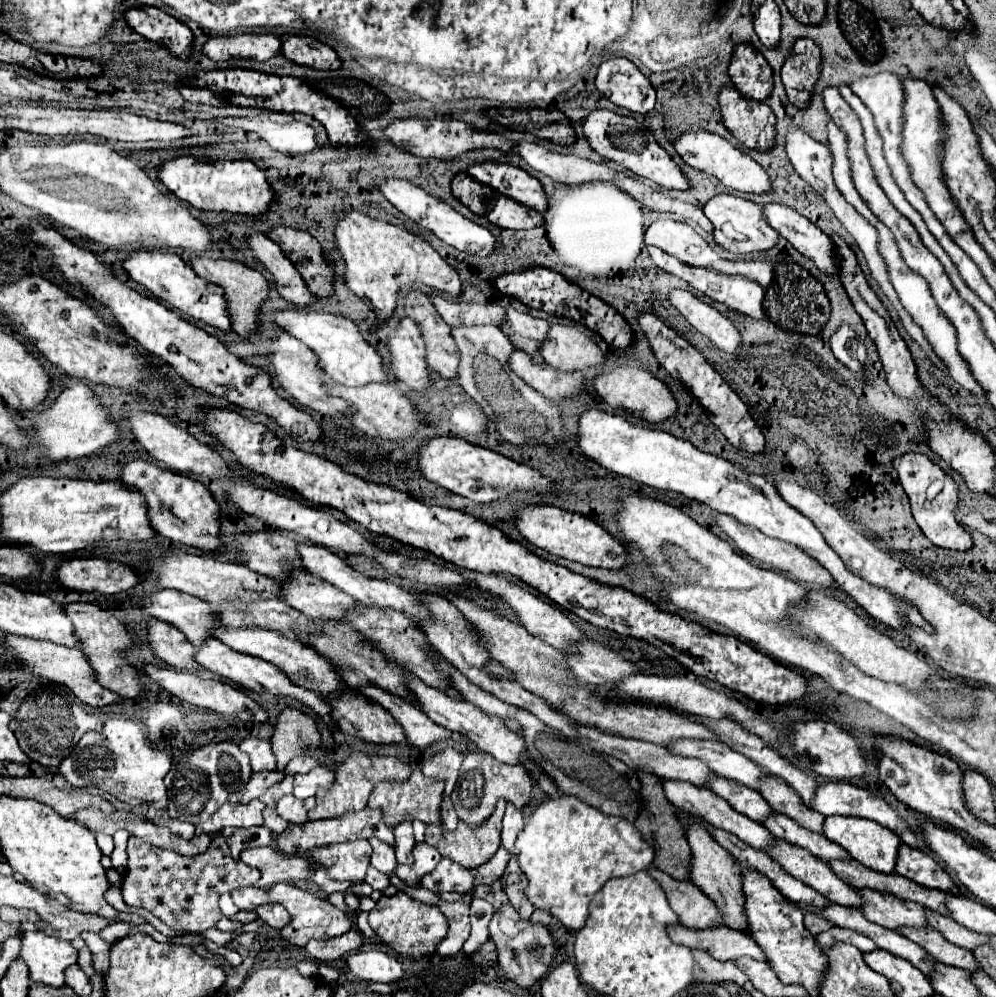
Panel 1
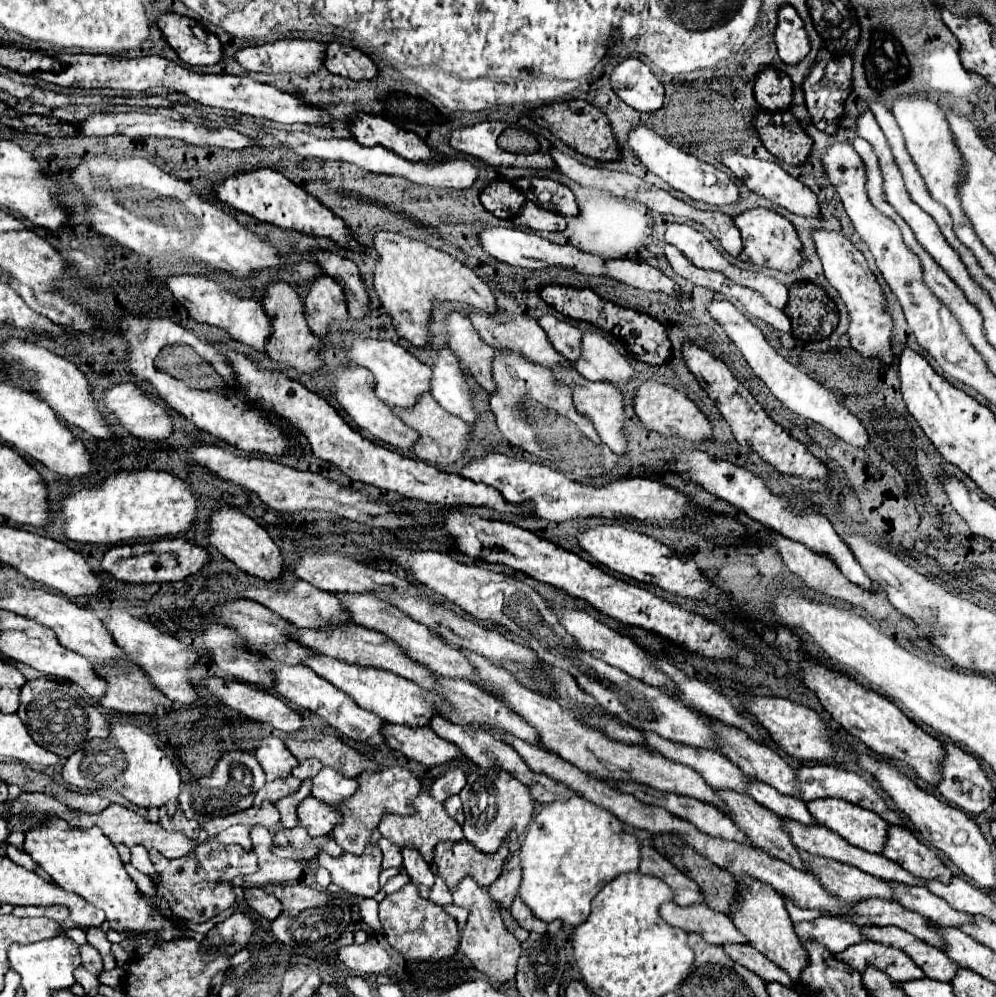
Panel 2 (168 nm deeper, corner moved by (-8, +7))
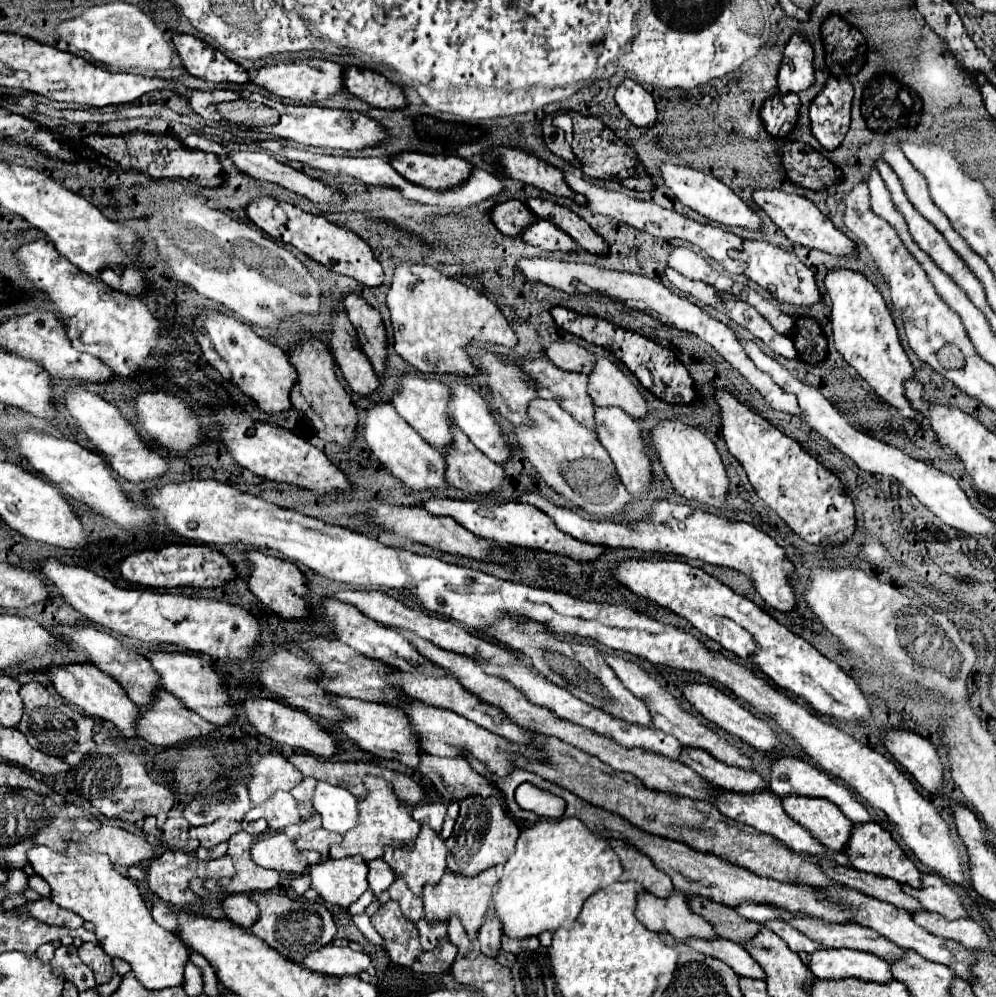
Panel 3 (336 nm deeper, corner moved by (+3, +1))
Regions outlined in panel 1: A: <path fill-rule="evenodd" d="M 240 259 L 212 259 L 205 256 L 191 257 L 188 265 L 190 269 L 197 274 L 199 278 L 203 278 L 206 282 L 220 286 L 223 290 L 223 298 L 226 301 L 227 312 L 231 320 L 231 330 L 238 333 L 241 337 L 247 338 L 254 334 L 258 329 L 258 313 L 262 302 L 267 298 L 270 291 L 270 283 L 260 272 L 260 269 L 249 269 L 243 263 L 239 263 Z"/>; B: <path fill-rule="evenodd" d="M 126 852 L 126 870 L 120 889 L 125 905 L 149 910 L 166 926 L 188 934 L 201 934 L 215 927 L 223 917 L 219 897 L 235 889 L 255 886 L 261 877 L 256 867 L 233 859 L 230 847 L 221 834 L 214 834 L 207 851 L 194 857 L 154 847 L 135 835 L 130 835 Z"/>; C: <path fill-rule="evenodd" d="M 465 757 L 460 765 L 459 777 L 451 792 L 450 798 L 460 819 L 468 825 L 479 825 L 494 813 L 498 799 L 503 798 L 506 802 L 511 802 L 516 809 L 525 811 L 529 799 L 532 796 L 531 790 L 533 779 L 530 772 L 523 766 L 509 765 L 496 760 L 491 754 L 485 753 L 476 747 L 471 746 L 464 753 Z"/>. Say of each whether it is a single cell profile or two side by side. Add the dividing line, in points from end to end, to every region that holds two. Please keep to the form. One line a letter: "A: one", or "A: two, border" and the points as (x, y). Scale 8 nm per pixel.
A: one
B: one
C: one

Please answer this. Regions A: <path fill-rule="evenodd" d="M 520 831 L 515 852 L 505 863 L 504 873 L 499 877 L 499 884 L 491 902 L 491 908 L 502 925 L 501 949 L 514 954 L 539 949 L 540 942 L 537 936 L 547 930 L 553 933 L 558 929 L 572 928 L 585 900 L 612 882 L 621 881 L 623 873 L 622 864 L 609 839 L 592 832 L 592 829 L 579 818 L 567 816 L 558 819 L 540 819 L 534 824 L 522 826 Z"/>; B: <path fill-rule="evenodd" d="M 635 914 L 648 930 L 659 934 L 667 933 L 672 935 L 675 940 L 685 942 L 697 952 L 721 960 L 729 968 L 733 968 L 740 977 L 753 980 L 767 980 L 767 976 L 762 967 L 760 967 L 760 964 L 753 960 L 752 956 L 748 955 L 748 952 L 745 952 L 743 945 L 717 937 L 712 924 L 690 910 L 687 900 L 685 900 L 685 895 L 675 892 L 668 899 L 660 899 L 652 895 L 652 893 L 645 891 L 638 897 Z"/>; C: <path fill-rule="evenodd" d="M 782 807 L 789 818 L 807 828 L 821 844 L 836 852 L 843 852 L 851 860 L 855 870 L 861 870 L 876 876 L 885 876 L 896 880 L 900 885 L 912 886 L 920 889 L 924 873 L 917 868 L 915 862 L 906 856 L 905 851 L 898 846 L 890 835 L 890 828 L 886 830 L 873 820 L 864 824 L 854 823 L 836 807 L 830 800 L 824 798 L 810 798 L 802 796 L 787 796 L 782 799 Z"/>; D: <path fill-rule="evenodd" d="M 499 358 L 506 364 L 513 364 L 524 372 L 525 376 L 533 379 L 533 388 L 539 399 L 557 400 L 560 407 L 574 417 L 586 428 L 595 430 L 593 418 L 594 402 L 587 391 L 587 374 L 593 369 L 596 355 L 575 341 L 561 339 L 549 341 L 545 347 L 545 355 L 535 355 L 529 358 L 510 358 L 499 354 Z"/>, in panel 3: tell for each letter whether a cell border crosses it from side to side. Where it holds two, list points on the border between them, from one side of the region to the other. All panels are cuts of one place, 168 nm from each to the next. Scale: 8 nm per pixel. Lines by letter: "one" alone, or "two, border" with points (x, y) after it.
A: two, border (503, 933), (505, 932), (510, 936), (517, 937), (529, 935), (536, 937)
B: two, border (716, 937), (711, 939), (689, 938), (684, 941)
C: two, border (855, 823), (850, 837), (844, 850)
D: two, border (544, 355), (561, 369), (579, 371), (586, 375)

